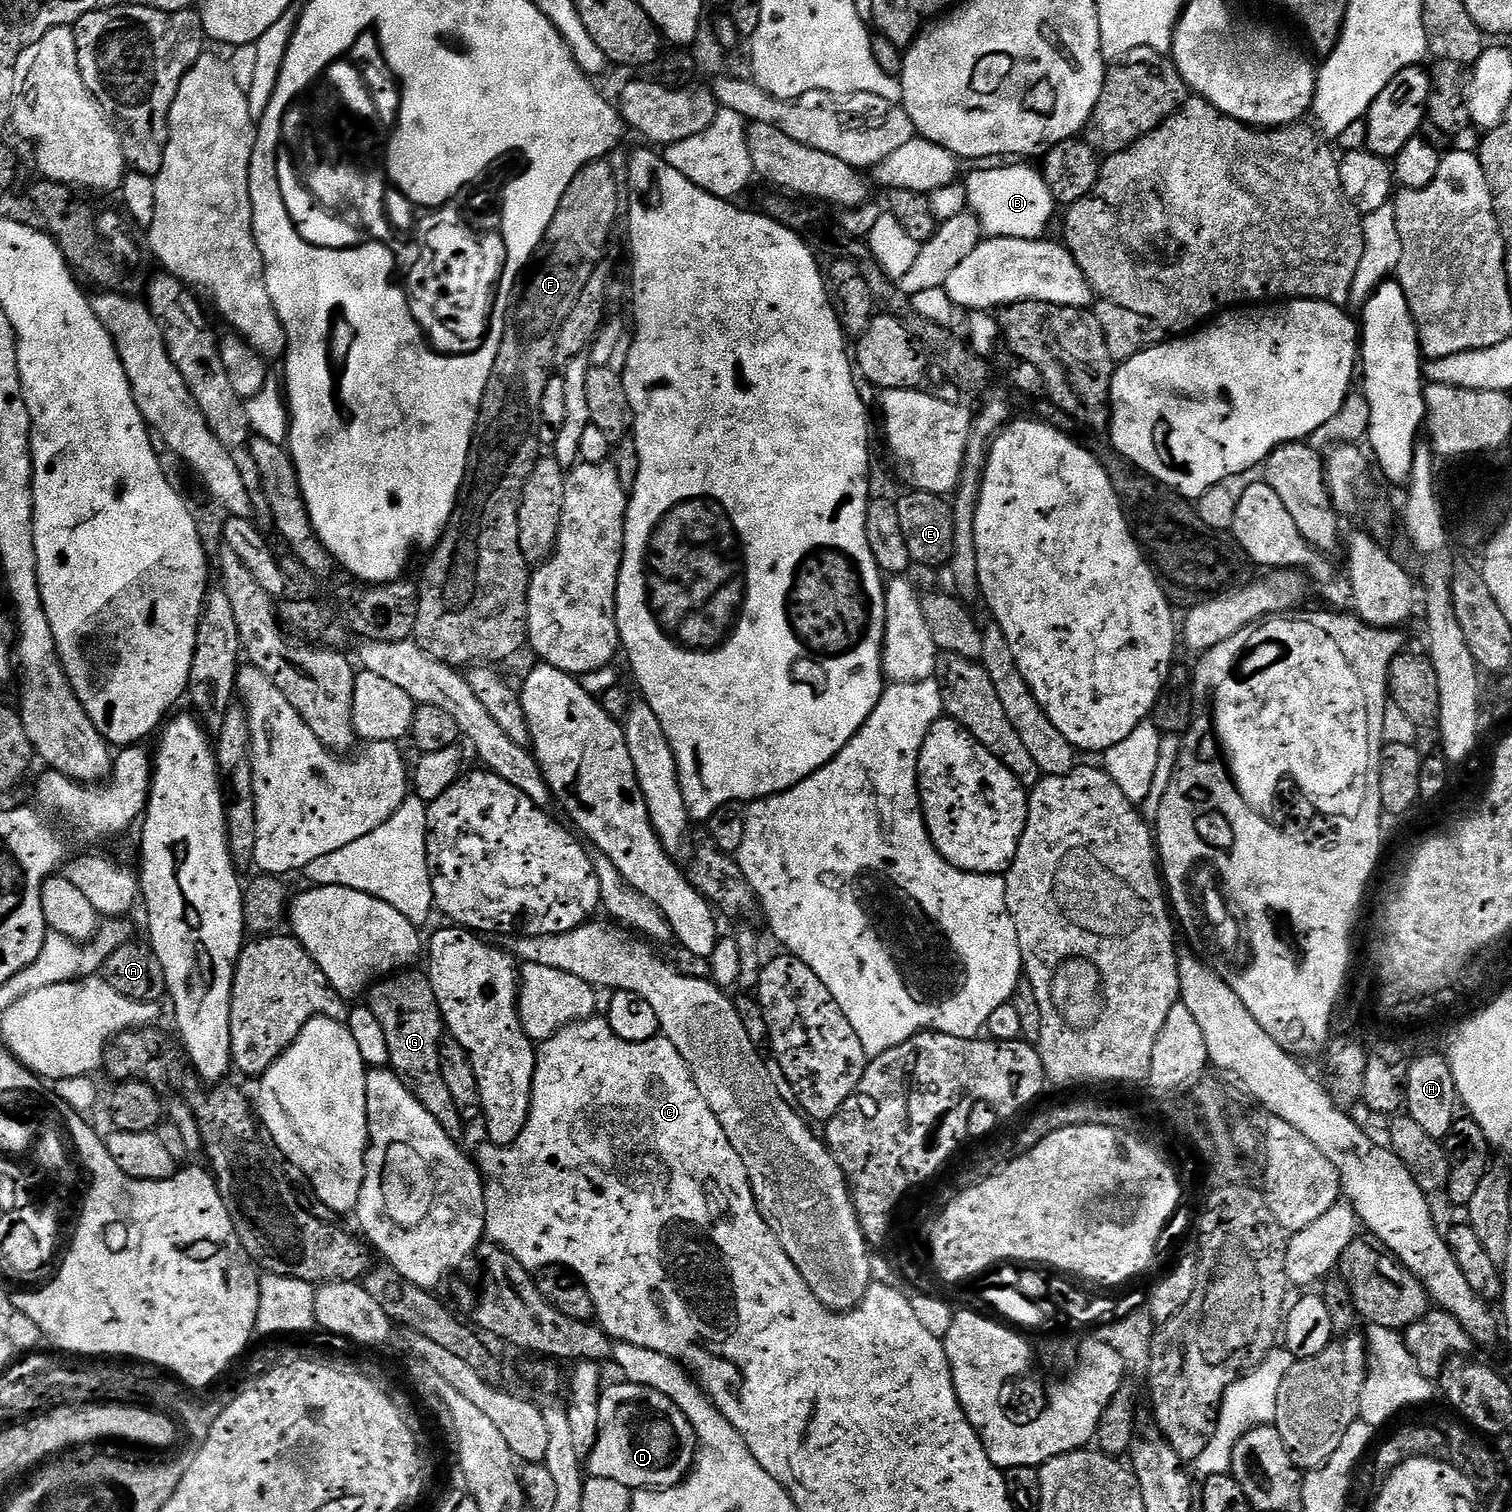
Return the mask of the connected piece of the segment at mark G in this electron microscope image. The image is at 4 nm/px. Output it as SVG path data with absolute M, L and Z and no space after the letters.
M401 970L376 981L366 993L366 1007L382 1025L386 1034L386 1050L390 1050L390 1071L402 1081L426 1106L434 1122L446 1130L451 1140L463 1141L466 1122L458 1114L458 1106L442 1078L440 1044L446 1039L444 1015L440 1013L438 998L434 998L434 986L428 981L427 971Z

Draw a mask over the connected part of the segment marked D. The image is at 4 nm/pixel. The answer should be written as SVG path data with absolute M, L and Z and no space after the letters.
M619 1382L620 1384L612 1384L603 1389L600 1393L600 1405L598 1406L598 1434L596 1441L592 1447L592 1452L586 1458L586 1472L588 1476L594 1478L610 1478L613 1482L622 1482L622 1486L633 1490L659 1490L661 1488L673 1488L675 1484L682 1483L688 1473L692 1470L692 1465L696 1463L696 1454L698 1451L698 1441L696 1439L696 1431L690 1426L690 1422L686 1418L686 1414L682 1414L682 1410L678 1410L678 1406L674 1406L674 1402L670 1402L670 1398L666 1398L658 1390L647 1388L641 1384L629 1384L627 1382Z

